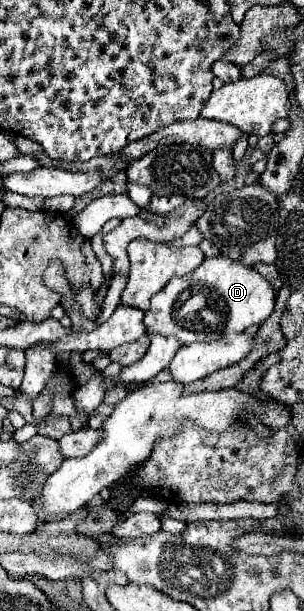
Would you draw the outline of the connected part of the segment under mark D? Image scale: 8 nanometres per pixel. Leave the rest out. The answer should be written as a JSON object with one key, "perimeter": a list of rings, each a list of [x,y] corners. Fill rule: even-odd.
{"perimeter":[[[215,256],[205,258],[205,262],[195,272],[171,278],[167,286],[153,296],[149,310],[145,310],[143,324],[147,332],[175,336],[181,344],[209,342],[223,338],[229,332],[243,332],[253,324],[263,324],[271,316],[273,306],[275,290],[259,272],[225,256]],[[187,288],[191,292],[191,298],[179,306],[177,302],[181,298],[181,292]]]}

